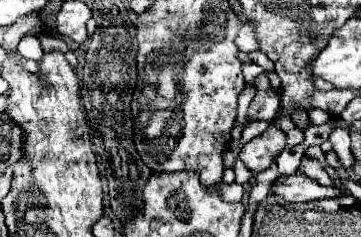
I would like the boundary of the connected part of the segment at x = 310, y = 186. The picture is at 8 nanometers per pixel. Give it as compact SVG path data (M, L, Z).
M296 173L296 175L290 175L290 177L278 177L274 193L288 199L288 201L298 203L298 201L340 197L340 195L344 195L344 187L324 187L318 181Z

